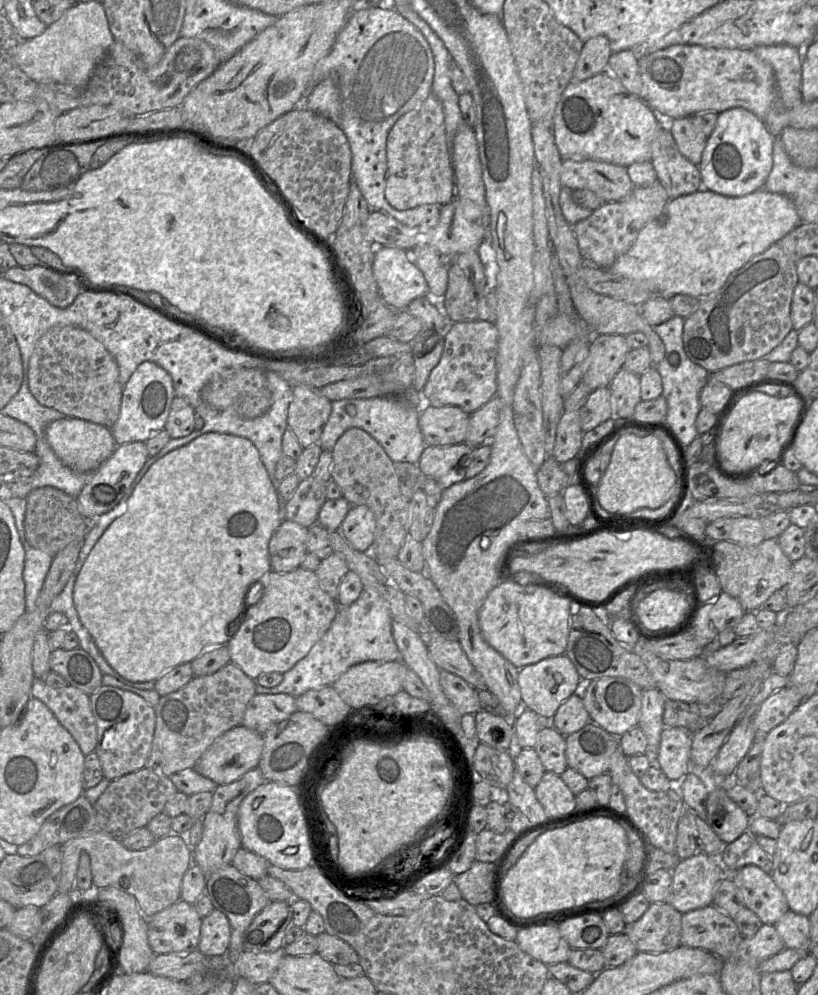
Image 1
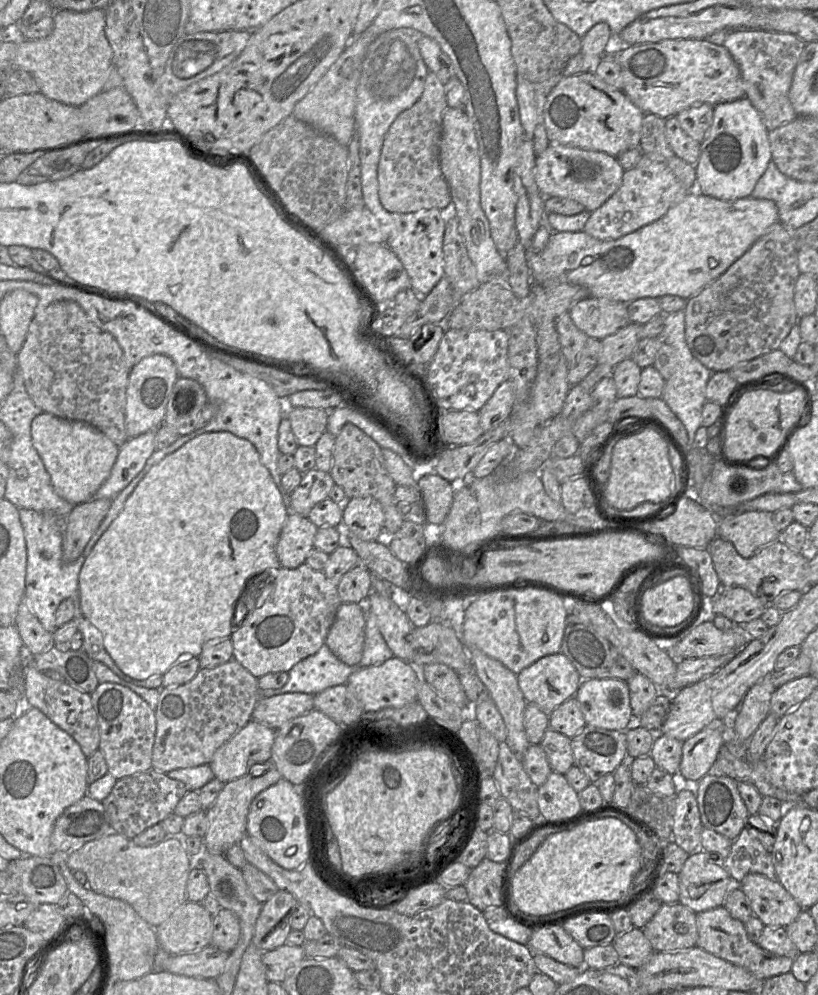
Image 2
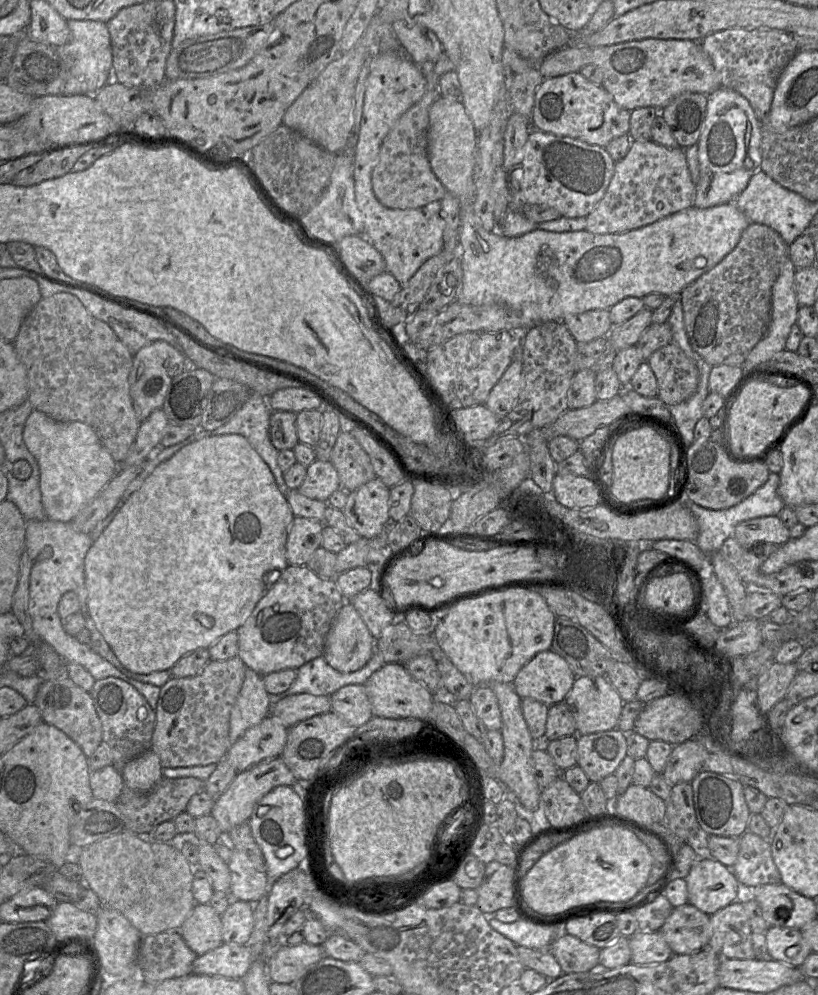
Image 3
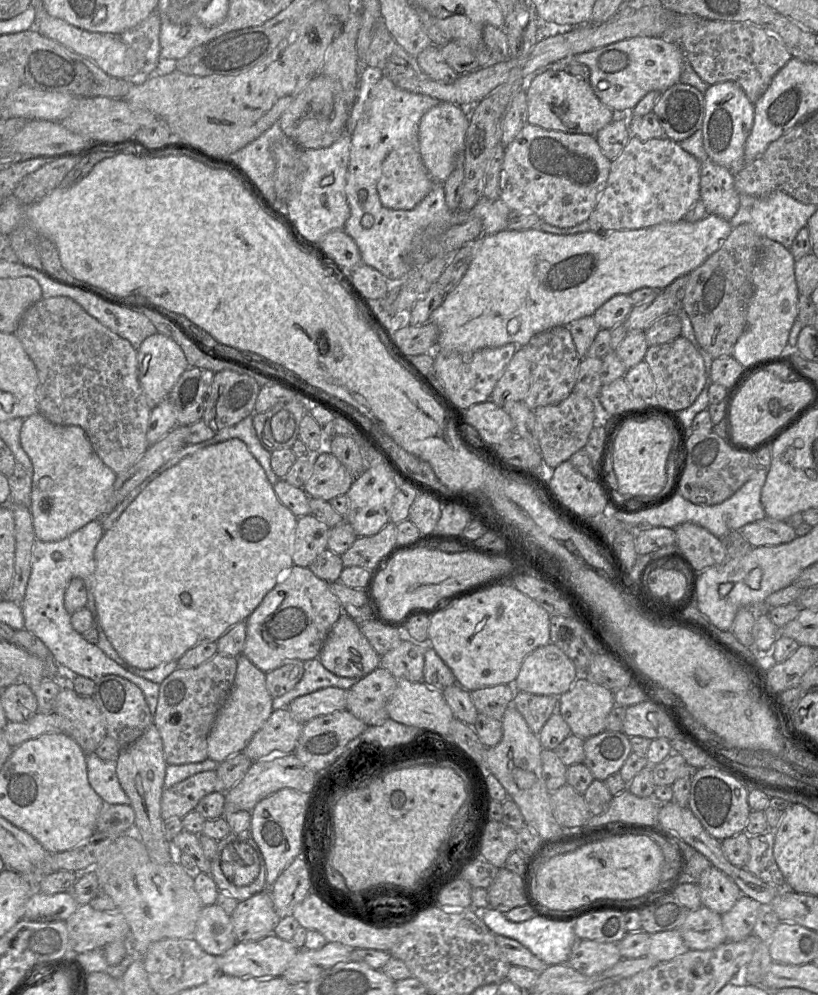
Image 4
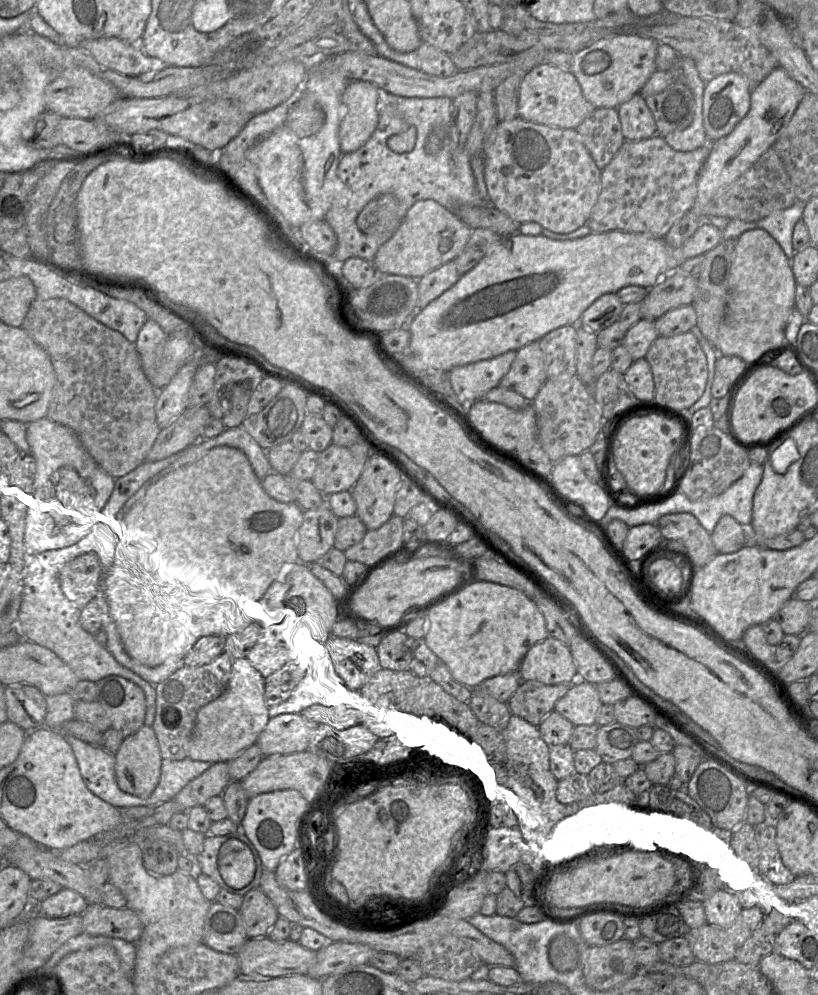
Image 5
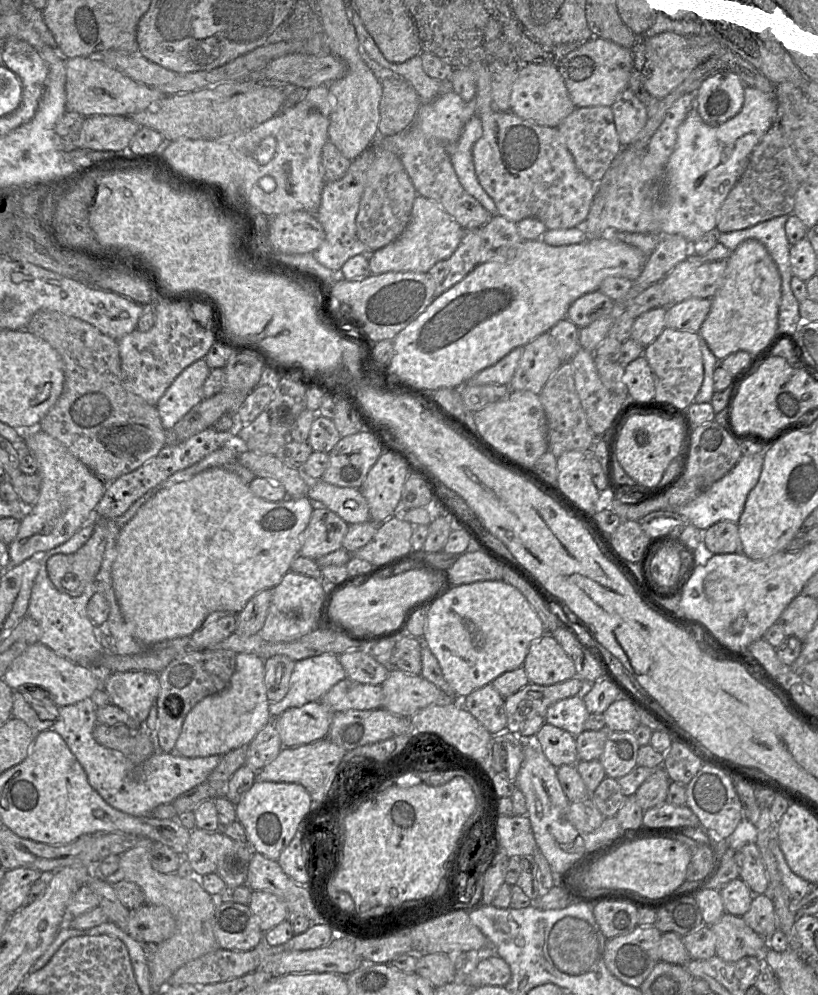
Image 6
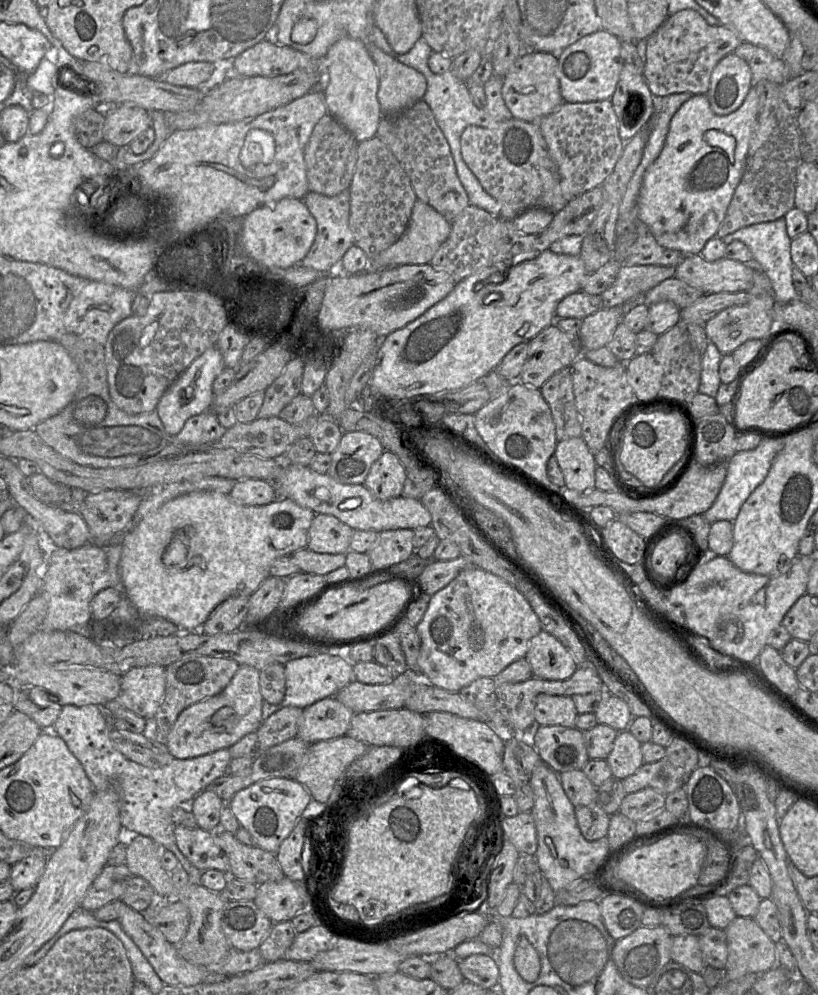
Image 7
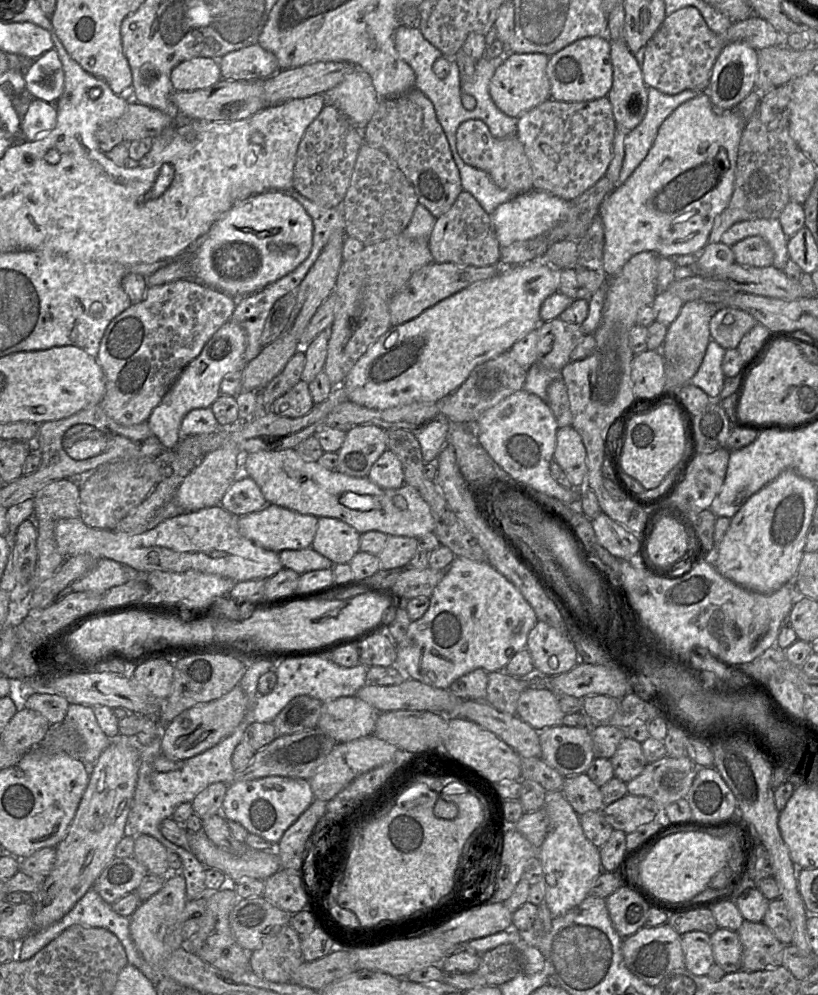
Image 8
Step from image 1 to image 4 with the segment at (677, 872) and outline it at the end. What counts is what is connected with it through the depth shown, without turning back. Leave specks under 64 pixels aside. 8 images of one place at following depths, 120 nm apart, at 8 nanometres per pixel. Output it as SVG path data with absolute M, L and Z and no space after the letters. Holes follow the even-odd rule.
M714 866L706 869L698 882L702 906L723 915L742 896L738 886Z

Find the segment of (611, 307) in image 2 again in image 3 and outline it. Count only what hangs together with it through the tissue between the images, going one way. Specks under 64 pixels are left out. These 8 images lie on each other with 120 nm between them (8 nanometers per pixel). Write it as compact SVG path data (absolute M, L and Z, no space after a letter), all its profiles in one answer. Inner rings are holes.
M590 310L567 316L562 321L577 343L588 343L607 337L613 328L609 310Z

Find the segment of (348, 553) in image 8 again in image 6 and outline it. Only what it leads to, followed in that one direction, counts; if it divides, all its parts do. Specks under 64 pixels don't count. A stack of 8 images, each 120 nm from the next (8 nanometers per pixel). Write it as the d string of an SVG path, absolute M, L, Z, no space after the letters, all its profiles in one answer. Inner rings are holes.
M315 505L302 535L299 554L315 560L342 548L348 526L349 524L333 511Z

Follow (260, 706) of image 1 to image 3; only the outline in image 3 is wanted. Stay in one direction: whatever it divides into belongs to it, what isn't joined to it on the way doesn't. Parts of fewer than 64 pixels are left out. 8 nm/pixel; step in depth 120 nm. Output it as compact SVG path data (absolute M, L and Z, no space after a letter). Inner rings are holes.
M297 693L271 705L270 715L287 728L315 715L331 711L331 698L325 695Z

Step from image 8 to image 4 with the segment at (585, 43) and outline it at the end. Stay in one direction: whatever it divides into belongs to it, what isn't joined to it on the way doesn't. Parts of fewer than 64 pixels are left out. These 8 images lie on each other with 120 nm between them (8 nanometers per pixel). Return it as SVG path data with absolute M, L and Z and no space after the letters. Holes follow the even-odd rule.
M634 37L589 51L566 57L549 65L553 70L566 70L570 62L584 64L589 68L590 83L598 99L615 114L625 115L650 91L664 92L680 83L686 55L682 47L666 42L660 37Z

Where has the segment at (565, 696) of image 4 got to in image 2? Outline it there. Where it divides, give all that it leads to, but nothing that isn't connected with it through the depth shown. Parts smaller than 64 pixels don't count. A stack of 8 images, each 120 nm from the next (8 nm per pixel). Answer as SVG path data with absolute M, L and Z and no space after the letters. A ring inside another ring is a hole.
M582 679L574 697L588 726L626 731L633 725L629 688L625 680Z

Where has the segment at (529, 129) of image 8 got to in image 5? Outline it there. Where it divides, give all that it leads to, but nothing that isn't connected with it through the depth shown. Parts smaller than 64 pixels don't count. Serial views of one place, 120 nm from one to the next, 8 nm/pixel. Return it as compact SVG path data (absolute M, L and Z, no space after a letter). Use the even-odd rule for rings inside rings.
M596 108L575 130L601 170L625 142L616 108Z

